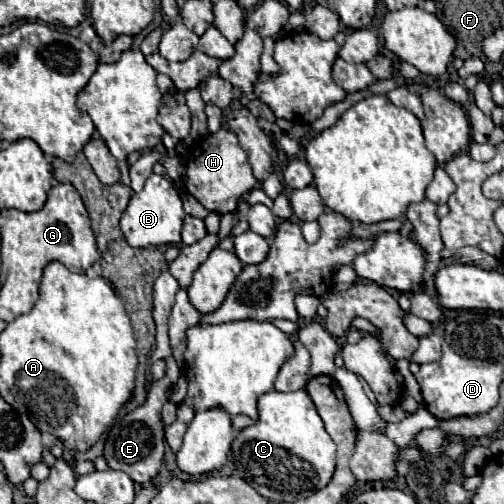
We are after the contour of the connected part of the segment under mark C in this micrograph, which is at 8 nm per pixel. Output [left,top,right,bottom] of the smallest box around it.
[232,389,336,503]

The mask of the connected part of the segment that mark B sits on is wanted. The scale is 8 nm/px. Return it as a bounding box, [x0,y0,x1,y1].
[120,173,184,247]

